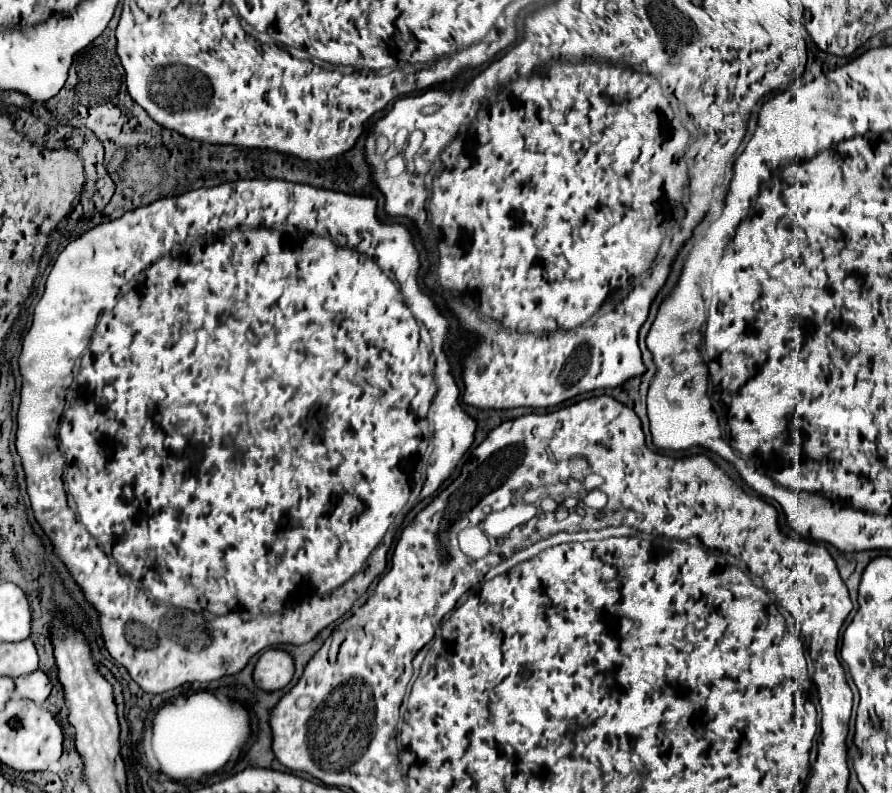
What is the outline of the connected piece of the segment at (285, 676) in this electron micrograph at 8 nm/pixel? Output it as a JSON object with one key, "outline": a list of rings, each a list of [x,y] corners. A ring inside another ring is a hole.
{"outline":[[[267,650],[259,656],[255,670],[253,670],[253,682],[267,692],[281,690],[287,686],[293,678],[293,658],[283,650]]]}

